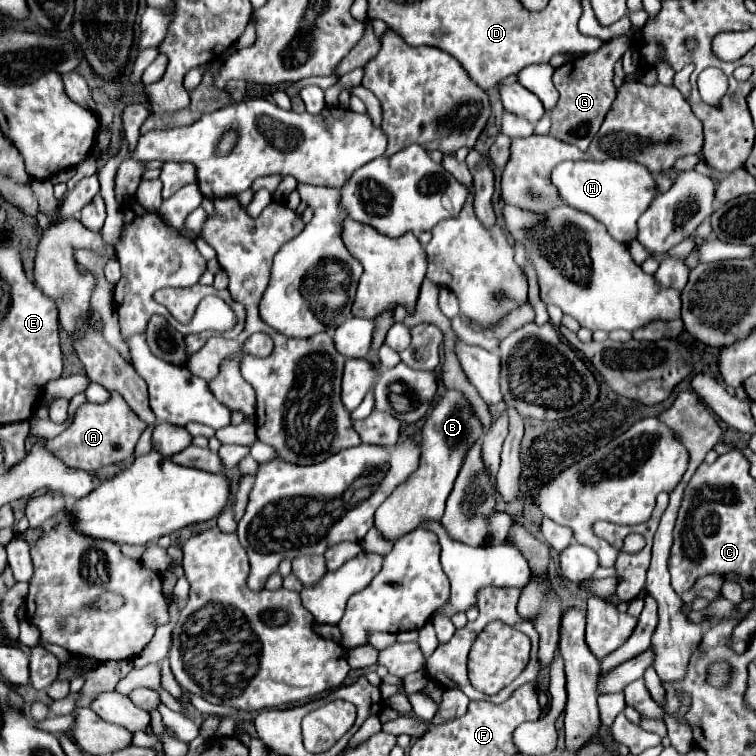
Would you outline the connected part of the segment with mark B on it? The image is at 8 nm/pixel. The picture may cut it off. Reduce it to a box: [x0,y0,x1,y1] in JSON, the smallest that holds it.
[374,389,484,541]

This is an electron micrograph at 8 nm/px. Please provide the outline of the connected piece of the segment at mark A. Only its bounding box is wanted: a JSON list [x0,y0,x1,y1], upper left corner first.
[46,391,146,473]

